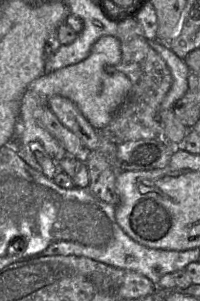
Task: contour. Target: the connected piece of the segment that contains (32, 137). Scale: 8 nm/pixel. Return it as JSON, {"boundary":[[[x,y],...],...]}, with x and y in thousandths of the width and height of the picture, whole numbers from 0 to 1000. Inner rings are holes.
{"boundary":[[[510,120],[470,143],[445,186],[415,203],[220,243],[160,269],[105,329],[85,468],[140,482],[165,502],[215,498],[275,538],[295,538],[340,515],[320,488],[170,389],[175,365],[240,349],[240,329],[270,316],[350,329],[445,409],[480,432],[510,435],[630,332],[660,289],[650,262],[600,233],[600,206],[605,143],[595,130],[575,120]]]}

